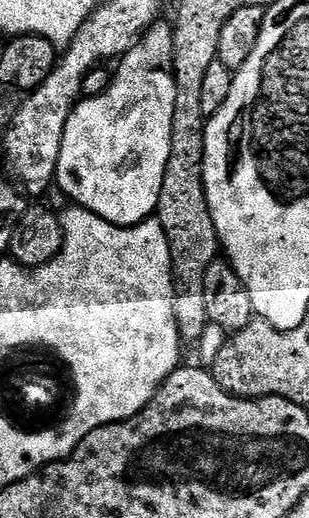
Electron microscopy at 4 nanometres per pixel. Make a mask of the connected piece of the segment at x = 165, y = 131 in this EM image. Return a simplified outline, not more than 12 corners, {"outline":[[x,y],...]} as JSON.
{"outline":[[173,24],[120,57],[63,134],[56,187],[120,228],[159,206]]}

